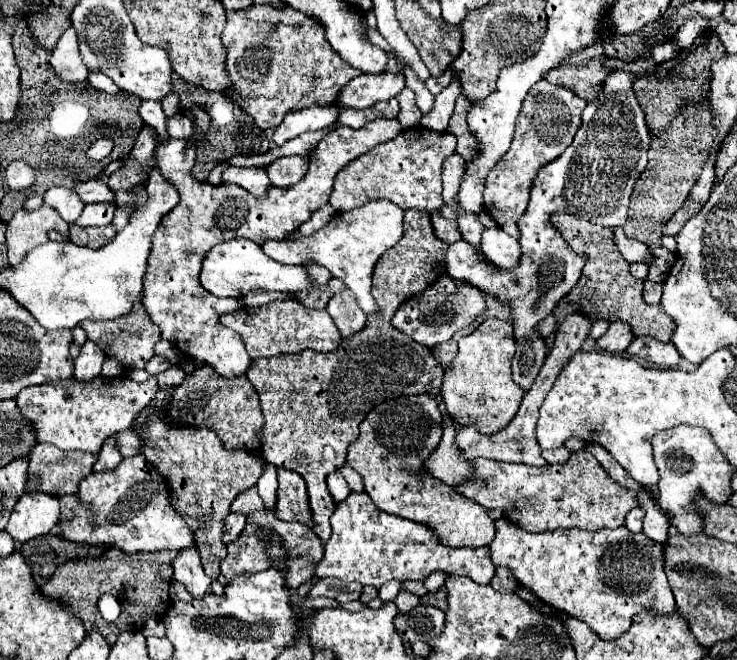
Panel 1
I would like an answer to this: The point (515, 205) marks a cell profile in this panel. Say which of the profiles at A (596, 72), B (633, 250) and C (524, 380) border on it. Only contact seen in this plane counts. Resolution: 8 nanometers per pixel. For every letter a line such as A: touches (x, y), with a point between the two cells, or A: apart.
A: touches (567, 89)
B: apart
C: touches (544, 165)

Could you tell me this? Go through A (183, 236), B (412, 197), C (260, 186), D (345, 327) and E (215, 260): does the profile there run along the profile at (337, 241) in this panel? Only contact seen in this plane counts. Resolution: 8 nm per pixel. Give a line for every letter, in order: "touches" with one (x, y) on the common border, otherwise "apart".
A: touches (276, 239)
B: touches (371, 200)
C: apart
D: touches (357, 302)
E: touches (280, 261)

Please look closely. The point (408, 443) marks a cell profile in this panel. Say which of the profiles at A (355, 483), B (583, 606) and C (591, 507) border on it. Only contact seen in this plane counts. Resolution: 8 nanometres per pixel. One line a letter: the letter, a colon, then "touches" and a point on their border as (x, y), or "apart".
A: touches (357, 473)
B: touches (495, 534)
C: touches (471, 499)

